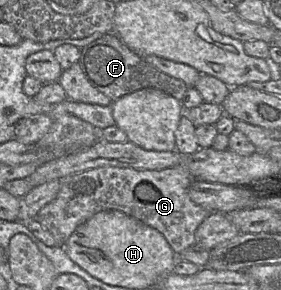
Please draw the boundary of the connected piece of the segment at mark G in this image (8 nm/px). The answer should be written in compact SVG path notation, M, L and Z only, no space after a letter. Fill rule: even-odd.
M105 166L56 180L61 181L58 194L35 217L53 235L56 247L64 247L73 231L96 213L117 210L158 230L180 254L195 244L196 229L211 213L190 199L189 187L195 179L184 166L162 170Z

